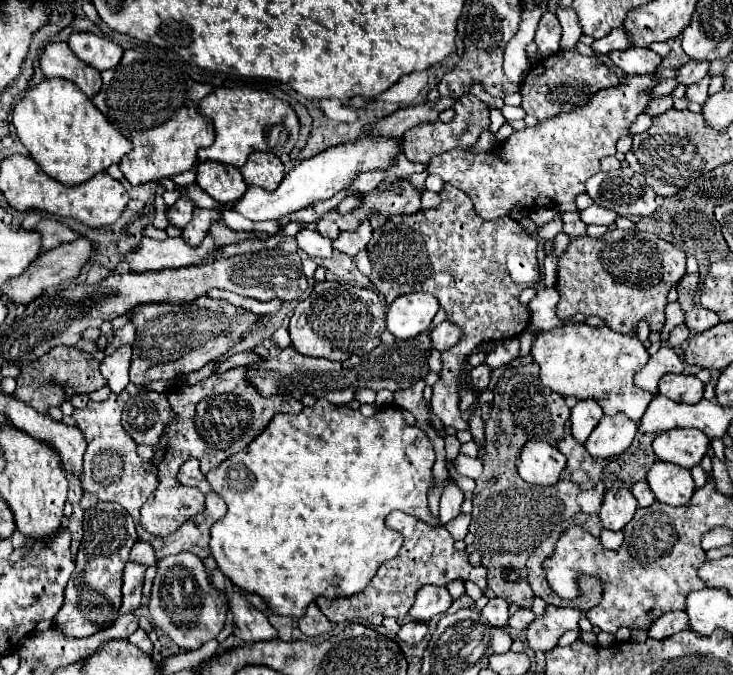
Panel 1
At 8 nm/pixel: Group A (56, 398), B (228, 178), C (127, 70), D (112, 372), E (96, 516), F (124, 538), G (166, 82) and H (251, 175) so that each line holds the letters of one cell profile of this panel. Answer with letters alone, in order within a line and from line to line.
A
B
C G
D
E F
H

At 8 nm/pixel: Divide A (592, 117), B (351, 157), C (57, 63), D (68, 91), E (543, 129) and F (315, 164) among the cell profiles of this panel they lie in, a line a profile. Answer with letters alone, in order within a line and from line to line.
A E
B F
C
D

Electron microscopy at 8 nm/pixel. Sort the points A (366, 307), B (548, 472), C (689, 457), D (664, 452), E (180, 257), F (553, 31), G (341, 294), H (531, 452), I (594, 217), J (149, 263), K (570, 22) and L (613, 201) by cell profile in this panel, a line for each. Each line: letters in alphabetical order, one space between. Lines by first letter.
A G
B H
C D
E J
F
I
K
L

